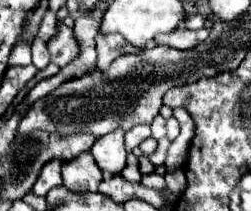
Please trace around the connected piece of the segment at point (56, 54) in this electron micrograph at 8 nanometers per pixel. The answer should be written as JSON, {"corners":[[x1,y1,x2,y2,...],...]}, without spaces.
{"corners":[[62,24,58,36,48,42,48,50,50,50,50,62,58,66,66,66,70,60,78,56,80,46,78,46,78,40,74,38,74,32]]}

